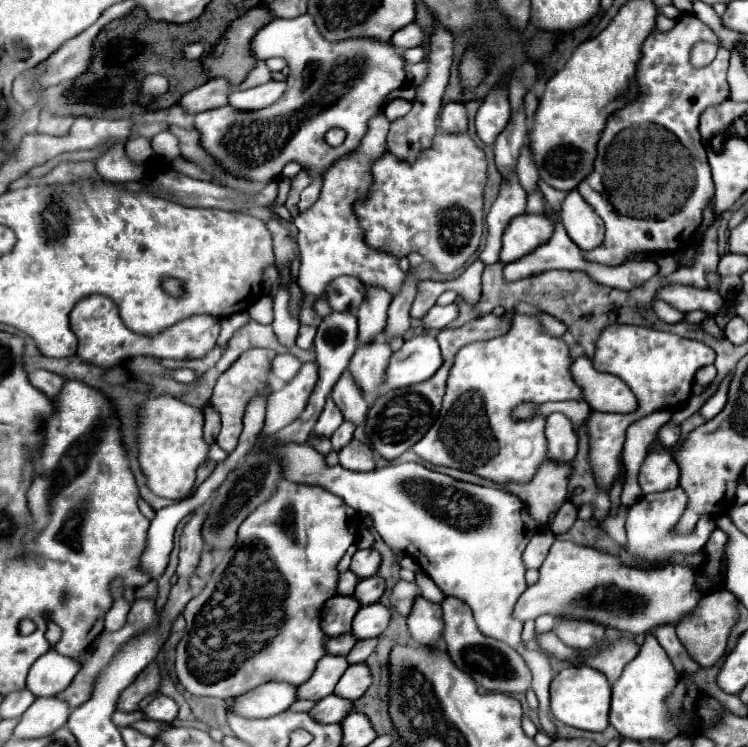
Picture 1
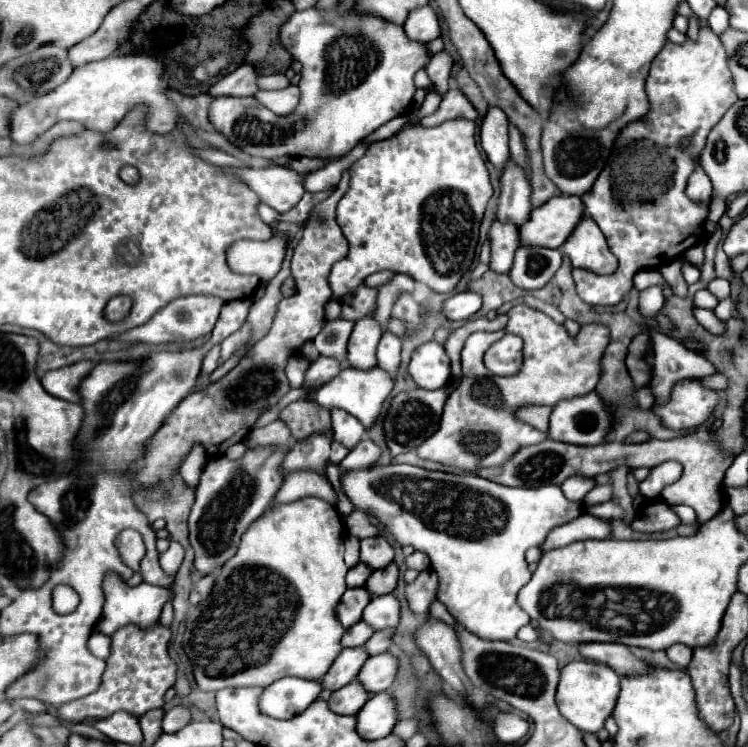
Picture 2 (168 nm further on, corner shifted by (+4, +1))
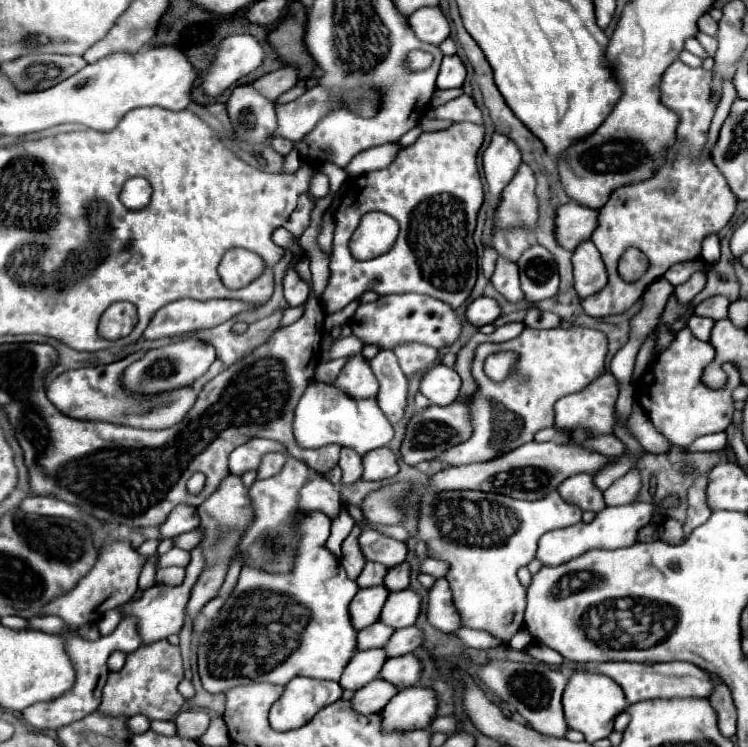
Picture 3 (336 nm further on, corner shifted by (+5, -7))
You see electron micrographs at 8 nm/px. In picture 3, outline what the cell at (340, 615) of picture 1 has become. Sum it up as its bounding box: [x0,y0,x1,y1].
[351,586,389,630]

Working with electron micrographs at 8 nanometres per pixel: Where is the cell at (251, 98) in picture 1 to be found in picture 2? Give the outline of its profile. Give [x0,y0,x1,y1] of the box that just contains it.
[254,86,298,116]

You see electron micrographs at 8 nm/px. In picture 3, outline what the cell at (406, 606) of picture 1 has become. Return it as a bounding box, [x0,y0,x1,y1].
[427,578,463,632]

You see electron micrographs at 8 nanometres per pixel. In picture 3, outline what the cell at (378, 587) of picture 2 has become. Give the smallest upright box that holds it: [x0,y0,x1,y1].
[385,562,411,590]

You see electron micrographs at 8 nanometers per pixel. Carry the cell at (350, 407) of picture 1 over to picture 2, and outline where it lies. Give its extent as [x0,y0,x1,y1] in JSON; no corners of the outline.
[332,408,364,448]

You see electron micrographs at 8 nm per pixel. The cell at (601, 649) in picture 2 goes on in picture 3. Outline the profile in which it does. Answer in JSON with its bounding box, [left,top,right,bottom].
[597,662,715,704]

